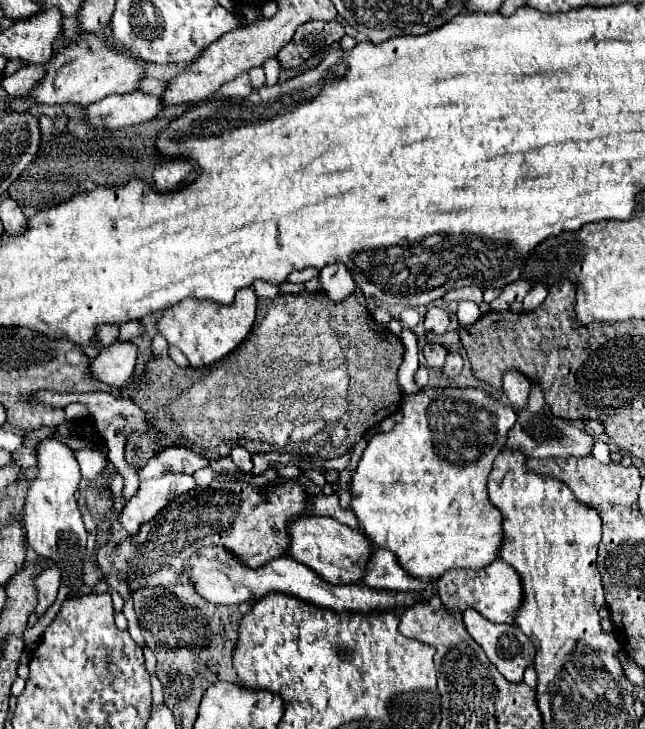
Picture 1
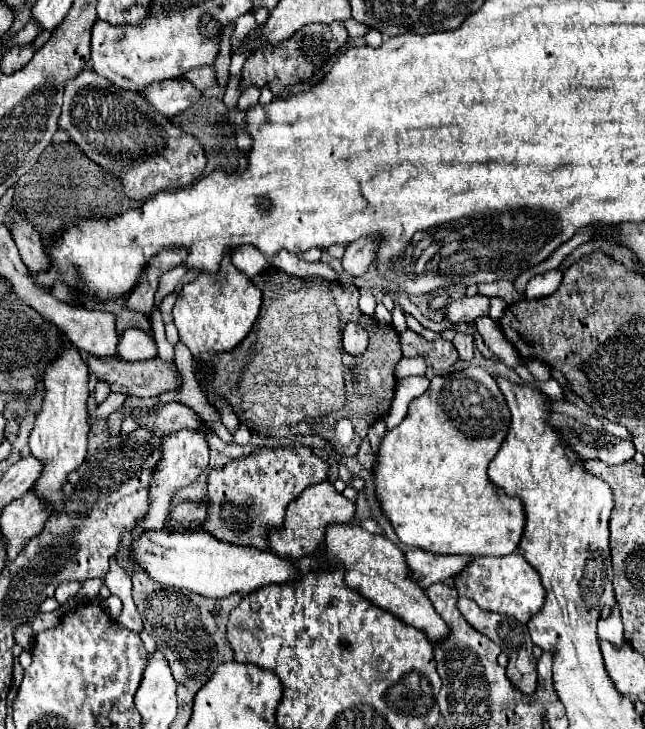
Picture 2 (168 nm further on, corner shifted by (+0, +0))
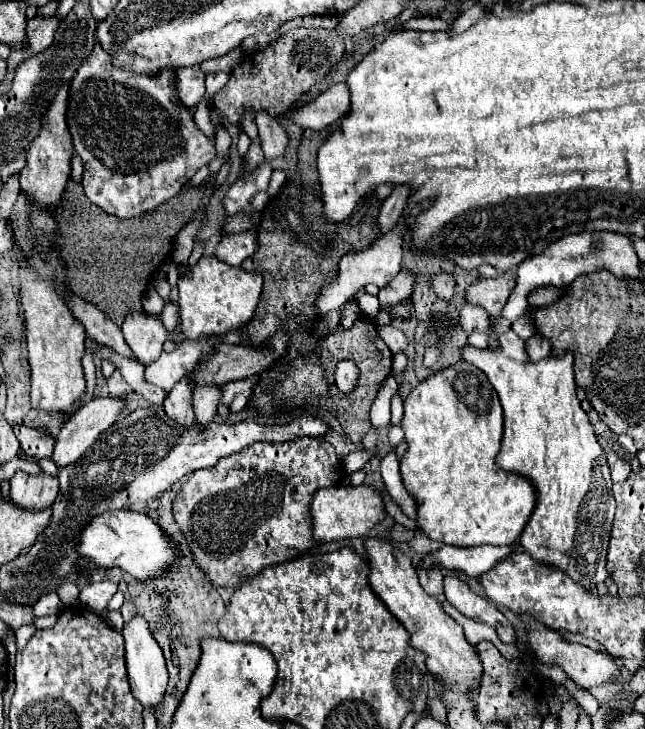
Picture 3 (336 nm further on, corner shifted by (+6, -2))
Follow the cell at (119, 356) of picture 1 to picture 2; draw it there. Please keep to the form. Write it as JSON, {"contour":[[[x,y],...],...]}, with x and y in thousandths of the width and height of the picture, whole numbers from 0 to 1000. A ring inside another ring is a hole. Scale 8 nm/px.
{"contour":[[[197,451],[191,460],[184,460],[181,471],[181,492],[191,492],[197,498],[225,495],[243,487],[243,473],[237,462],[231,462],[219,451]]]}

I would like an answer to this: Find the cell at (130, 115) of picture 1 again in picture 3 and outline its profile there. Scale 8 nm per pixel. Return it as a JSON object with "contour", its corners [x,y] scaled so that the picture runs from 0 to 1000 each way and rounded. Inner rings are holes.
{"contour":[[[309,89],[274,95],[274,125],[278,139],[293,150],[312,139],[318,128],[318,100],[309,95]]]}

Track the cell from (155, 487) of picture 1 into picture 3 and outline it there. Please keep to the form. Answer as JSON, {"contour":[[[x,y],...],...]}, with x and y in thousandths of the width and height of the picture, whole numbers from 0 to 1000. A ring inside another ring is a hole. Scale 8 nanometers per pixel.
{"contour":[[[284,517],[256,547],[256,567],[287,588],[293,588],[302,578],[302,567],[296,564],[296,542],[299,542],[299,525],[293,517]]]}

